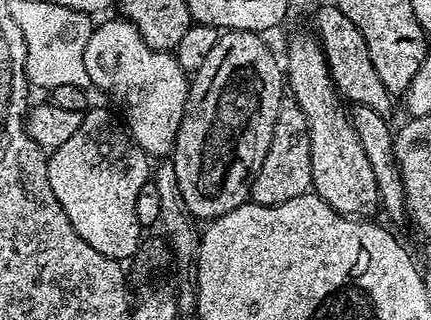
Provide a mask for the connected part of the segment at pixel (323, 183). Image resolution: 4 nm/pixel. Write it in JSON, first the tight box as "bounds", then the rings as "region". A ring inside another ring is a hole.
{"bounds":[284,34,379,217],"region":[[[313,34],[298,35],[286,47],[284,79],[289,94],[304,109],[312,145],[313,194],[319,195],[332,209],[351,217],[373,216],[379,206],[376,173],[368,163],[368,153],[352,125],[344,100],[334,86],[324,49]]]}

